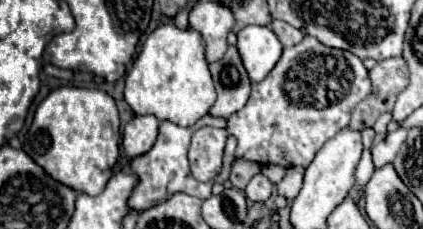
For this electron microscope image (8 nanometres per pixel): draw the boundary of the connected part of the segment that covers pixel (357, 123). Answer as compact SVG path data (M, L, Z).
M403 58L381 60L375 64L369 76L373 82L373 94L359 102L353 110L349 122L351 130L369 128L381 114L391 112L395 96L407 86L407 64L403 64Z

